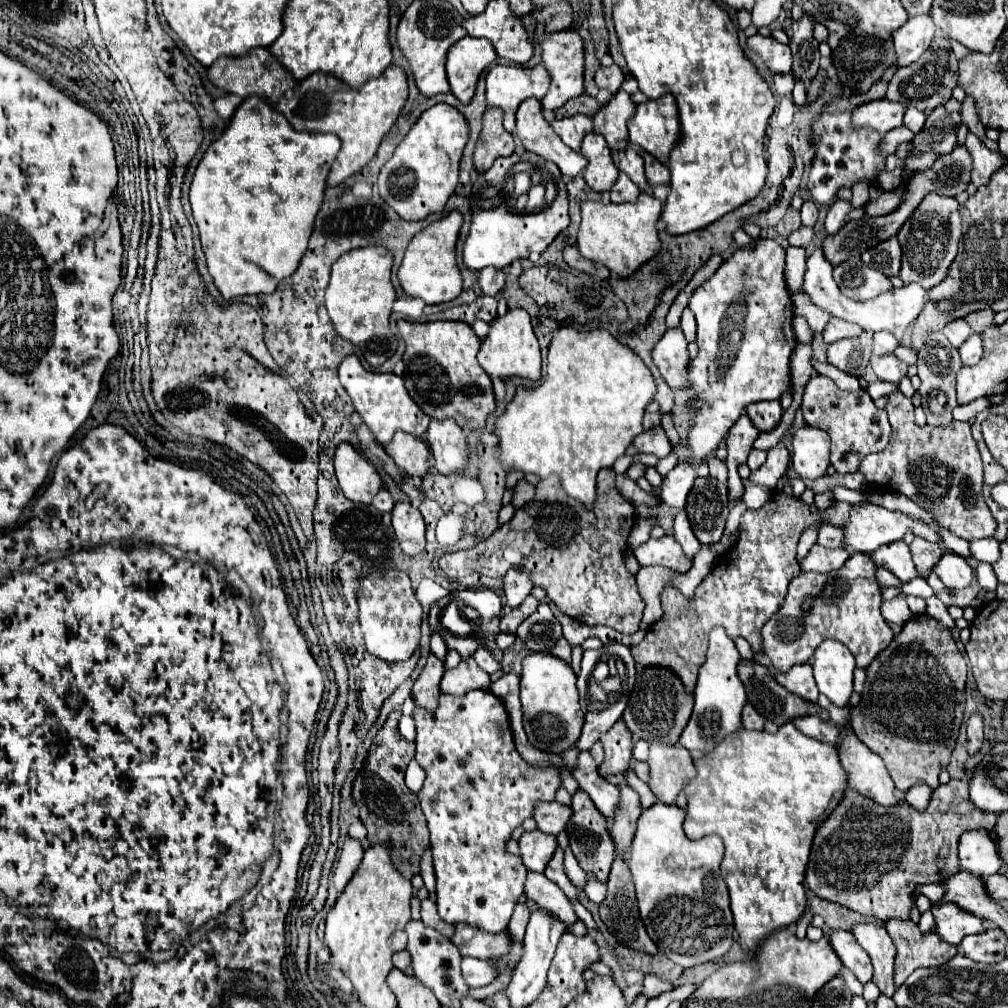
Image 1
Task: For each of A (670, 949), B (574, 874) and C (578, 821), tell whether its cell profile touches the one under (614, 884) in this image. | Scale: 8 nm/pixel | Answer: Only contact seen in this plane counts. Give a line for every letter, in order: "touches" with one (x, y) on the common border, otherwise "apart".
A: touches (638, 908)
B: apart
C: touches (610, 869)

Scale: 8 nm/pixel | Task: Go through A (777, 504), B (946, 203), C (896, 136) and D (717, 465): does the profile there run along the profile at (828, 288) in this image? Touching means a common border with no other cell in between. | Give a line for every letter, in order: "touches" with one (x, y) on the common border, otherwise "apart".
A: apart
B: touches (917, 283)
C: apart
D: apart

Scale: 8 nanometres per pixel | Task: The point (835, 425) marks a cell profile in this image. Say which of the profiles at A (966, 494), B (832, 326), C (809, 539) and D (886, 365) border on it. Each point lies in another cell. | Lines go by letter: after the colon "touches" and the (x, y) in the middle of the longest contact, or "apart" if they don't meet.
A: touches (887, 443)
B: apart
C: apart
D: apart

